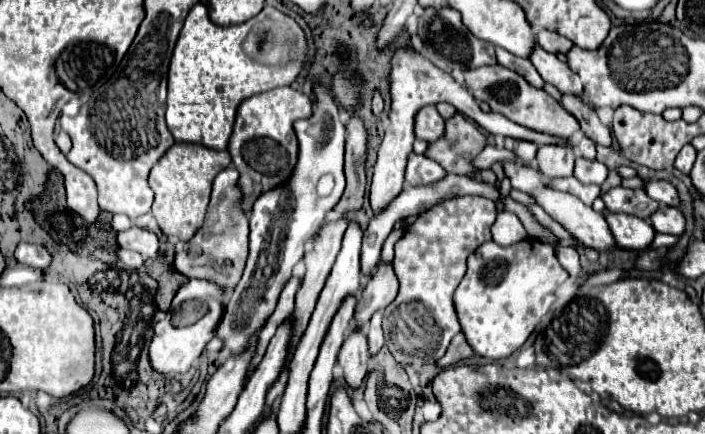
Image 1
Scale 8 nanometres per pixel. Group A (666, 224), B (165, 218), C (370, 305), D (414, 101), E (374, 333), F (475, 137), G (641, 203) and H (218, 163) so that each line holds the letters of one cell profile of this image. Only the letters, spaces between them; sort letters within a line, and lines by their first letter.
A
B H
C
D
E
F
G

